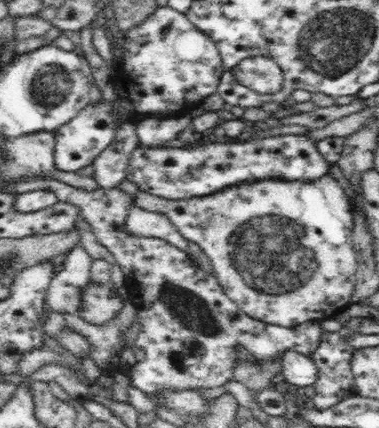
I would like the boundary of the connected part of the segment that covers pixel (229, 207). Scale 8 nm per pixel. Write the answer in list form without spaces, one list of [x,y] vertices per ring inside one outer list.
[[[329,174],[309,181],[259,180],[245,182],[222,189],[208,196],[192,197],[188,200],[166,200],[165,198],[139,190],[135,195],[135,200],[139,209],[165,215],[187,241],[196,243],[201,247],[206,256],[211,260],[214,269],[213,276],[216,277],[227,297],[238,306],[238,309],[241,309],[241,312],[249,315],[252,319],[263,321],[267,324],[280,325],[281,327],[293,327],[306,322],[320,323],[323,320],[335,318],[341,311],[344,311],[352,304],[351,299],[355,292],[358,268],[357,254],[352,242],[354,205],[347,200],[347,194],[345,194],[345,190],[341,189],[339,180],[329,176]]]

